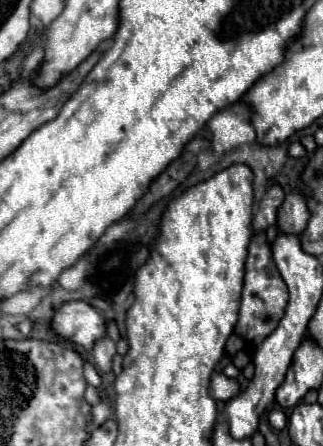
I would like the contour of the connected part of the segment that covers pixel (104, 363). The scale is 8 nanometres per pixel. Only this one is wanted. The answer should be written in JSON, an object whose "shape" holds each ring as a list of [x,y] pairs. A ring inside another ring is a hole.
{"shape":[[[109,337],[97,339],[95,345],[93,345],[93,351],[91,351],[95,365],[97,365],[101,371],[107,371],[107,373],[111,371],[111,359],[113,359],[115,353],[117,353],[117,351],[115,351],[115,343],[113,343]]]}

